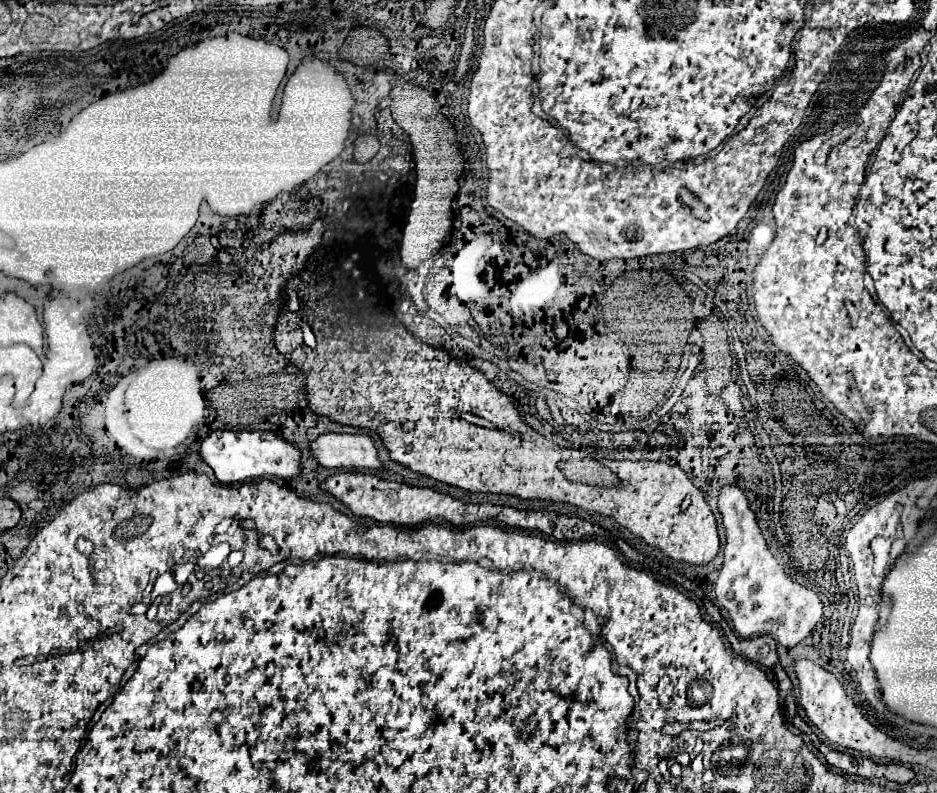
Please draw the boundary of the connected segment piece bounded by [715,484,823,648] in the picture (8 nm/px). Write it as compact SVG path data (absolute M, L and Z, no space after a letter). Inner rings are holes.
M723 486L719 492L719 512L721 512L721 520L723 520L723 528L725 528L725 548L723 548L723 568L721 574L717 578L715 584L715 594L719 600L719 606L729 614L733 628L739 636L743 638L753 638L753 636L773 636L775 642L779 642L785 648L793 648L797 646L803 638L809 636L809 632L815 628L815 624L821 620L823 616L823 604L817 598L817 594L797 582L793 582L783 568L779 566L779 562L773 558L773 554L767 548L767 542L757 526L755 514L751 512L745 492L737 486Z

